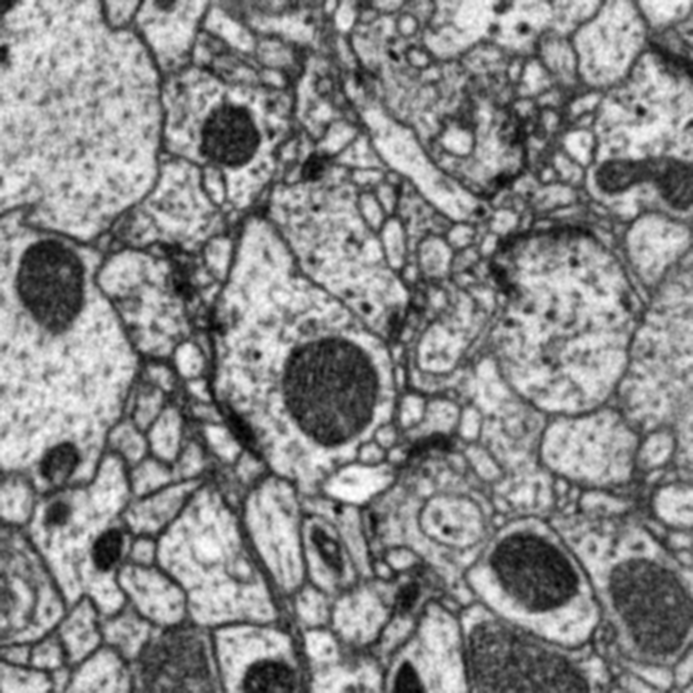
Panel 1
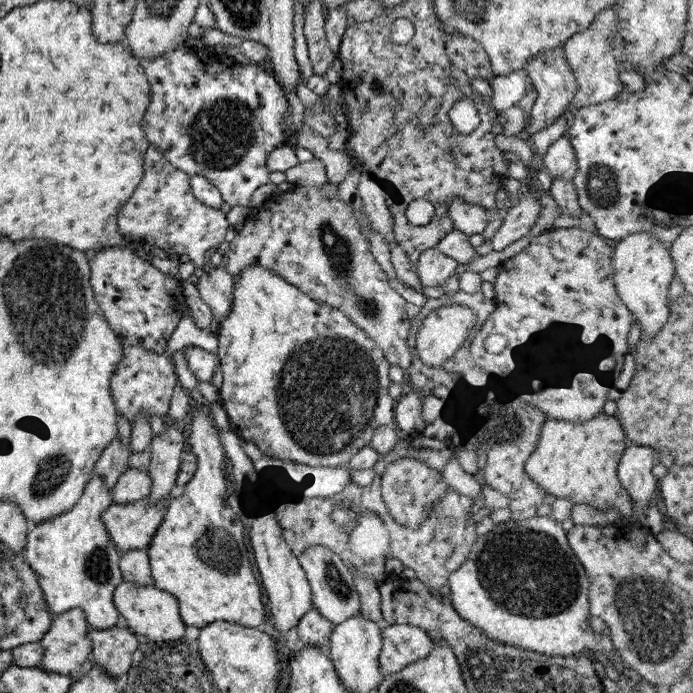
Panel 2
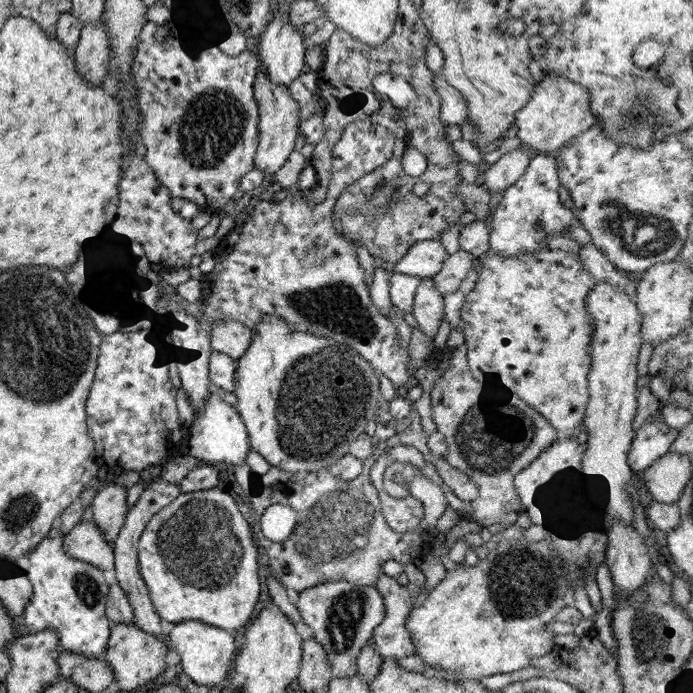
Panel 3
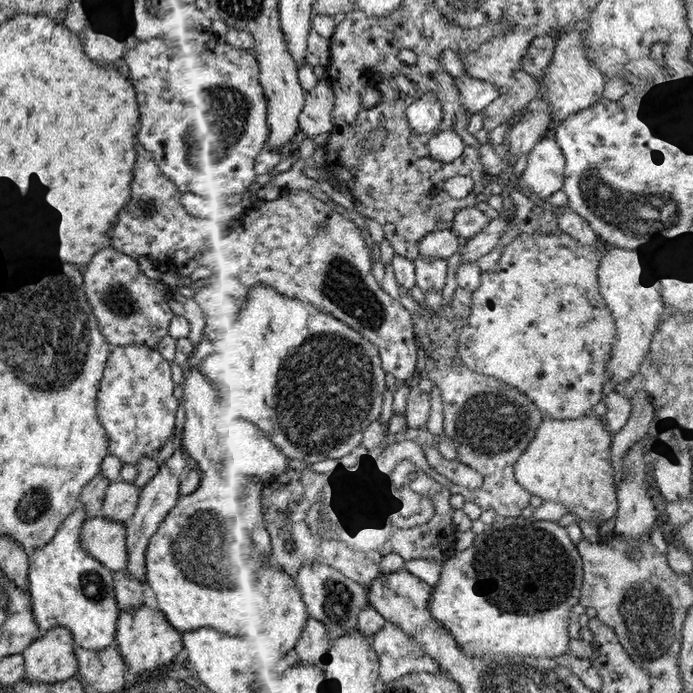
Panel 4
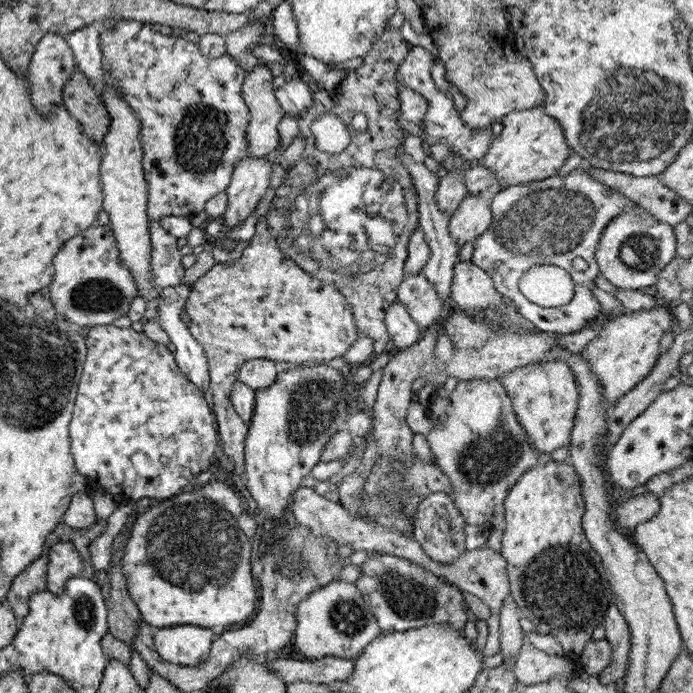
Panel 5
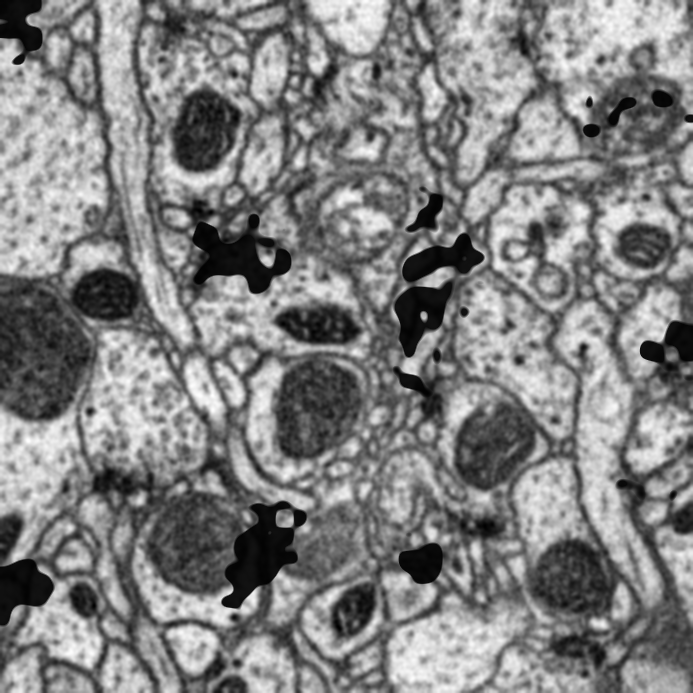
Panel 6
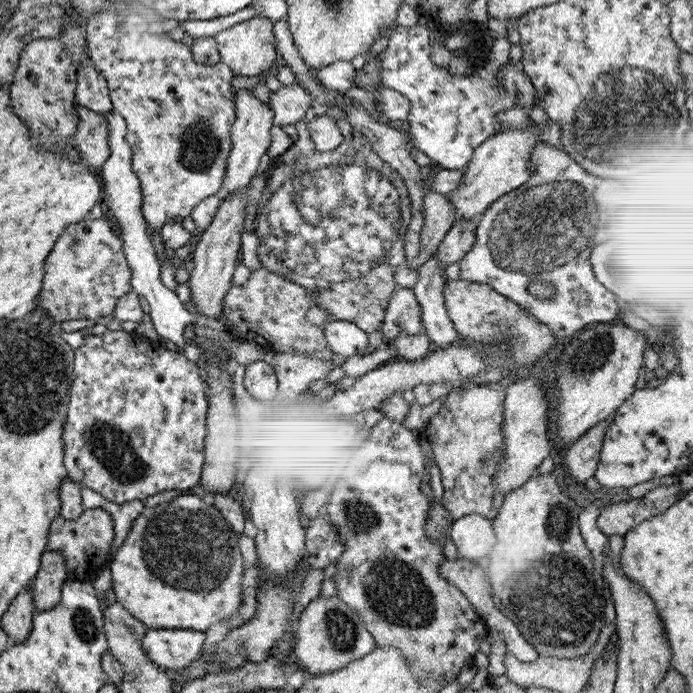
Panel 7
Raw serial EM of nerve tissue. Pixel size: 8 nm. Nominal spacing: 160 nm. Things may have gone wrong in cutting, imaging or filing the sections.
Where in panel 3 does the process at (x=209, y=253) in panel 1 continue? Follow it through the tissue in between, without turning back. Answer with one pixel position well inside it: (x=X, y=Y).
(x=232, y=339)

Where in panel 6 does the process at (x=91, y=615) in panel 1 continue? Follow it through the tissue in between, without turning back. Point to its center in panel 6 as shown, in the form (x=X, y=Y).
(x=20, y=687)

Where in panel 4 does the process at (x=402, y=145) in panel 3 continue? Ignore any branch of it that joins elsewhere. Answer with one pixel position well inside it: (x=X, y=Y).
(x=400, y=186)

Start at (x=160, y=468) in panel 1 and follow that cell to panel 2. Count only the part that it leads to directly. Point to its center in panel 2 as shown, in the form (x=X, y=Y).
(x=133, y=485)

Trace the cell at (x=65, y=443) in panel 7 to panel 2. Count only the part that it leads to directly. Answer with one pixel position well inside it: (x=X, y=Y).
(x=142, y=384)

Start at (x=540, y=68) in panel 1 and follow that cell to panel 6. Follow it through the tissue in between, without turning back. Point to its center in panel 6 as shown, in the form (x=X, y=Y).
(x=435, y=100)

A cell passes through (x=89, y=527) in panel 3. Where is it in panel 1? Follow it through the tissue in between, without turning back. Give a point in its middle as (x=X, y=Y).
(x=149, y=516)

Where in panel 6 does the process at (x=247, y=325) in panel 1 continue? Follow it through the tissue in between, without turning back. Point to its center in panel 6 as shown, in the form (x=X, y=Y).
(x=297, y=412)

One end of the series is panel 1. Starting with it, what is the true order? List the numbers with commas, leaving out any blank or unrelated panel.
1, 2, 4, 3, 6, 5, 7

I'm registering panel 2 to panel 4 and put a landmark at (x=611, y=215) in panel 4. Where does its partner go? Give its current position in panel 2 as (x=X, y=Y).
(x=612, y=222)

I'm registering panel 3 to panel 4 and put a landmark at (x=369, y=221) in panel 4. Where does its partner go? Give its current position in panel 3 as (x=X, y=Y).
(x=370, y=228)

